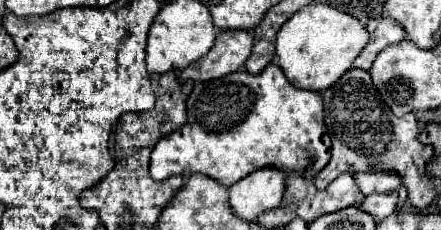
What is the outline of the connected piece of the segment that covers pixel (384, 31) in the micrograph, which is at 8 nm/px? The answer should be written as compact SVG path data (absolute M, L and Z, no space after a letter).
M370 19L366 29L370 33L370 41L368 41L368 45L362 49L362 53L354 61L354 67L360 67L364 71L368 71L372 67L376 55L384 47L400 43L406 37L402 25L396 23L394 19Z

